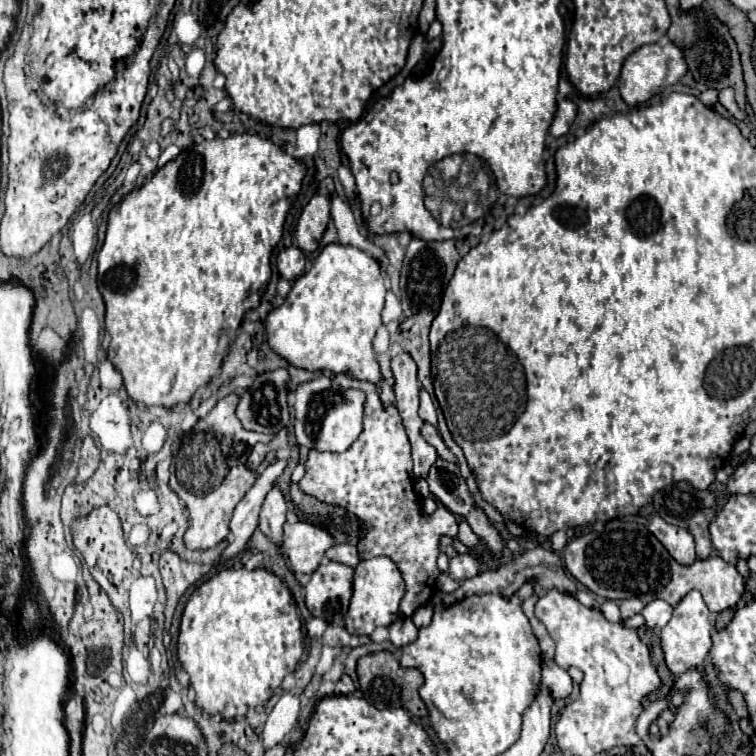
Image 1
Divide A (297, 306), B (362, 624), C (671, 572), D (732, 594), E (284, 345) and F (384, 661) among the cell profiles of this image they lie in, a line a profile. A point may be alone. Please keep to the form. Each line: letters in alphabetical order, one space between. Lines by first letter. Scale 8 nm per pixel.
A E
B
C D
F

